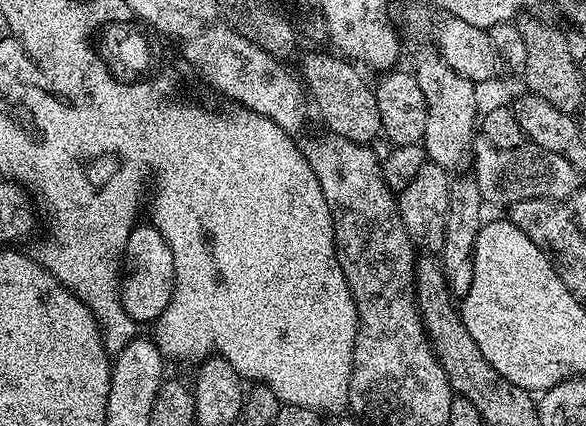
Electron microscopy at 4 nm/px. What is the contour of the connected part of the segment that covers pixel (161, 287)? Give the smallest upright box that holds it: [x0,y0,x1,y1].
[119,223,176,323]

